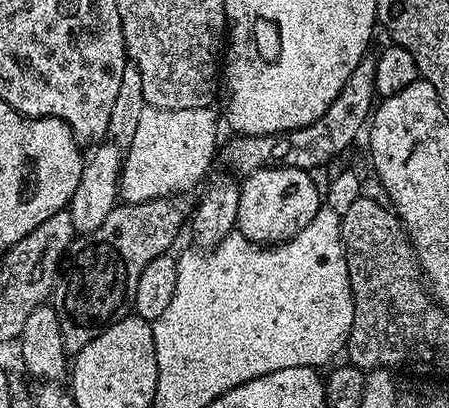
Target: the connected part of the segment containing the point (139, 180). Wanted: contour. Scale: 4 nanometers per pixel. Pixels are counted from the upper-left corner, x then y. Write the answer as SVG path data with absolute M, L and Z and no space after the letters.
M145 107L142 115L138 118L138 129L133 135L133 141L126 146L126 156L123 158L122 168L120 170L119 196L125 202L152 201L155 197L171 197L173 195L183 194L185 191L188 191L184 189L190 188L191 185L198 184L197 186L199 186L205 180L204 172L212 165L212 156L215 153L217 156L218 153L218 145L216 149L216 113L214 110L215 108L212 107L206 109L153 109L151 107Z

